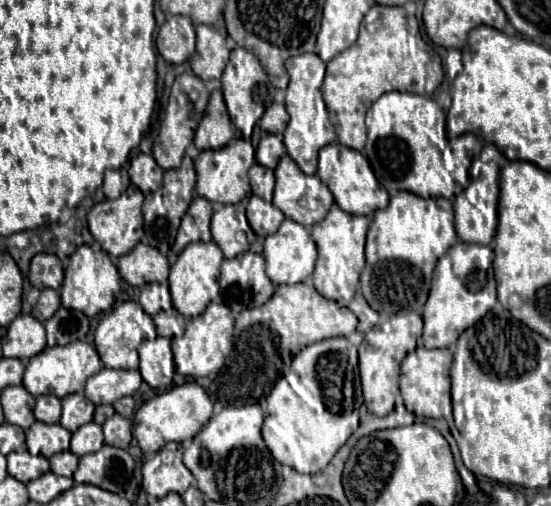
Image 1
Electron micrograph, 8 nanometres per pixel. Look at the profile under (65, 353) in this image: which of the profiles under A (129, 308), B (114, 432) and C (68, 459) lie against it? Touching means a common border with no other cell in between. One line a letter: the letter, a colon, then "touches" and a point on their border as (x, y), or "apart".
A: touches (98, 353)
B: apart
C: apart

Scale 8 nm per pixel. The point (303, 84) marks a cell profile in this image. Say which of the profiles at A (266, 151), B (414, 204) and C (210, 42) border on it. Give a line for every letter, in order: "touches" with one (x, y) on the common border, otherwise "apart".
A: touches (284, 144)
B: apart
C: apart

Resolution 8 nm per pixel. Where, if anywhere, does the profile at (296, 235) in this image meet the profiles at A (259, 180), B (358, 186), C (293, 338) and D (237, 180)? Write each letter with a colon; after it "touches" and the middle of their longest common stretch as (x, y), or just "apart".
A: apart
B: apart
C: touches (288, 283)
D: apart

